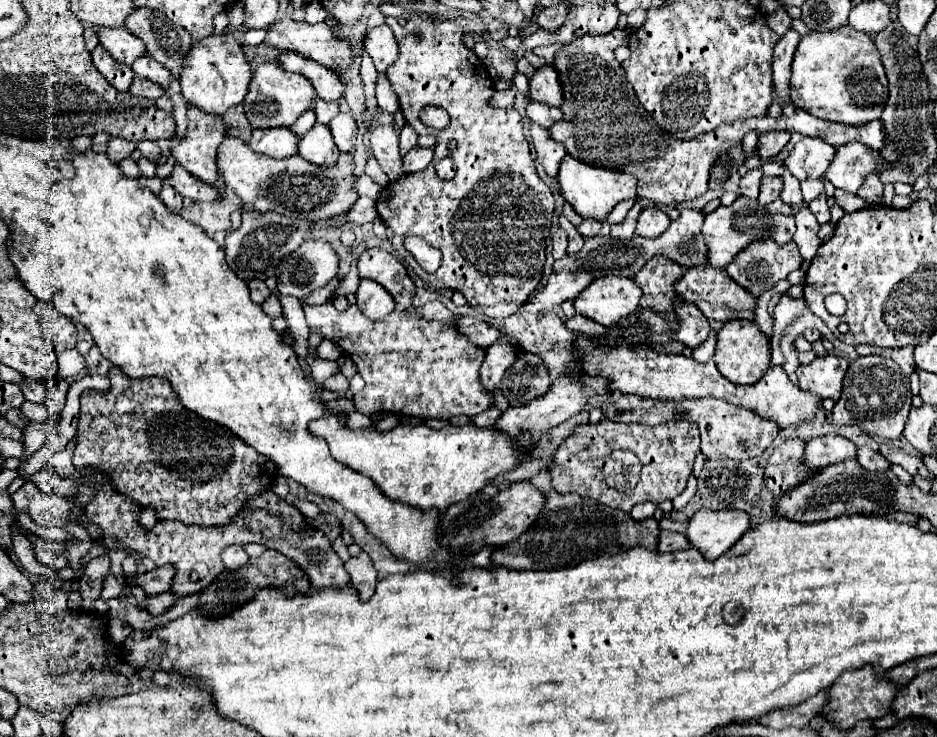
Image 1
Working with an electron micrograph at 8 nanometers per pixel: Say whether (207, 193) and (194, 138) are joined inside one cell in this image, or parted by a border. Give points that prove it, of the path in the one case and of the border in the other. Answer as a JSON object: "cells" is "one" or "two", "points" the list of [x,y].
{"cells":"two","points":[[174,163],[181,164],[181,167],[184,167],[190,174],[197,176],[200,180],[215,184]]}

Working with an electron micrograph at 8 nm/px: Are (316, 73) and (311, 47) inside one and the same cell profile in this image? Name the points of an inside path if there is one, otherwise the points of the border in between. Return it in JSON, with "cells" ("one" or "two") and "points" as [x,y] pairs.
{"cells":"two","points":[[285,51],[297,52],[302,56],[306,56],[306,58],[317,60],[320,64],[333,68],[340,74]]}

